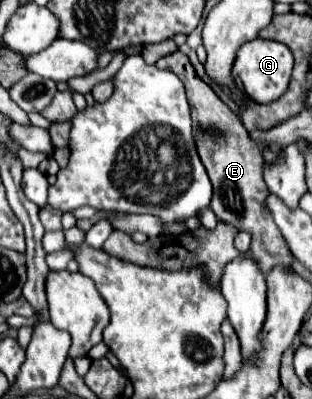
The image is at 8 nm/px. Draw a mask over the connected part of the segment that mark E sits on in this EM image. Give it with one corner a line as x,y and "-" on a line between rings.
175,51
171,55
161,57
157,61
157,67
173,71
179,79
183,79
187,87
187,99
191,105
191,119
193,119
193,139
195,139
201,163
205,165
209,179
213,183
213,201
211,201
213,213
221,221
233,223
233,227
237,227
239,231
251,233
251,255
257,259
265,275
271,273
271,269
277,265
293,267
295,259
267,207
269,189
263,181
265,159
261,159
259,143
251,139
249,131
243,127
237,113
233,113
215,95
215,91
195,75
187,55
183,55
181,51

